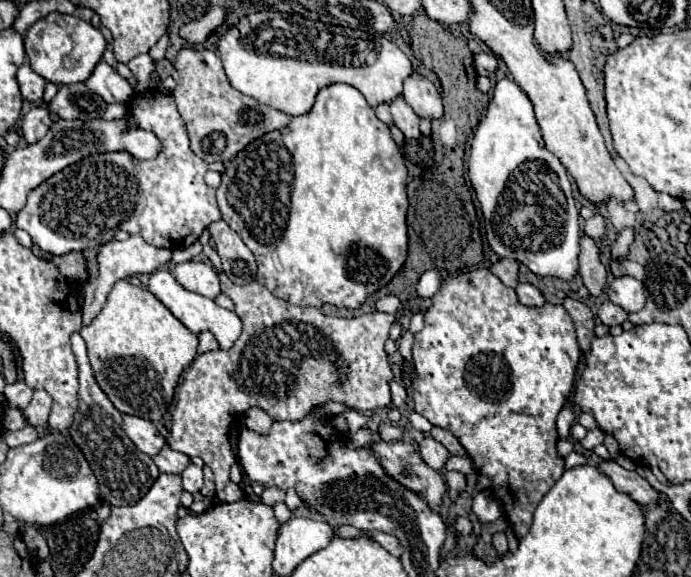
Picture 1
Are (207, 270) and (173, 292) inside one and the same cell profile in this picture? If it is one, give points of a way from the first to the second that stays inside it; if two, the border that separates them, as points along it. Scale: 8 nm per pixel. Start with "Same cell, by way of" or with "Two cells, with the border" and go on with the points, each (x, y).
Two cells, with the border (171, 269), (173, 277), (183, 287), (185, 287), (187, 291), (199, 293), (199, 295), (203, 295), (203, 297), (207, 297), (207, 299), (215, 300)

